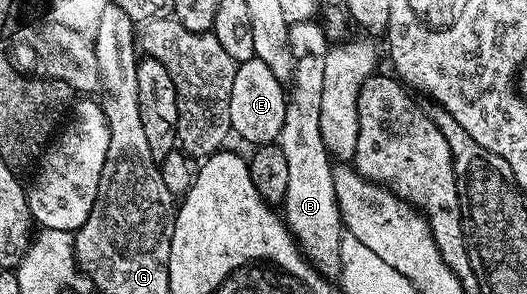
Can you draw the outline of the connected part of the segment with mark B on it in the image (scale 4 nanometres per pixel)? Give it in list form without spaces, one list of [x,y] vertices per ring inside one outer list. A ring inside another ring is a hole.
[[[317,19],[296,22],[288,30],[288,46],[294,59],[292,85],[288,90],[286,101],[286,117],[276,143],[284,150],[284,158],[288,161],[288,194],[284,201],[284,219],[286,227],[298,242],[298,248],[310,265],[327,278],[334,278],[341,273],[342,259],[340,246],[344,235],[344,225],[340,206],[336,202],[336,186],[332,182],[333,165],[330,152],[324,146],[324,138],[320,134],[320,98],[324,94],[324,58],[328,58],[328,50],[332,47],[326,29]]]

